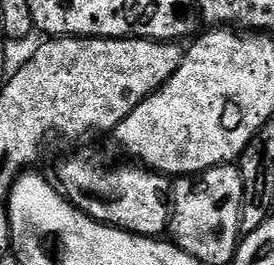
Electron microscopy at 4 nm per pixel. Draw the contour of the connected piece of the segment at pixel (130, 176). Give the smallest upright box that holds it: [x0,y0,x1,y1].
[57,155,170,237]

